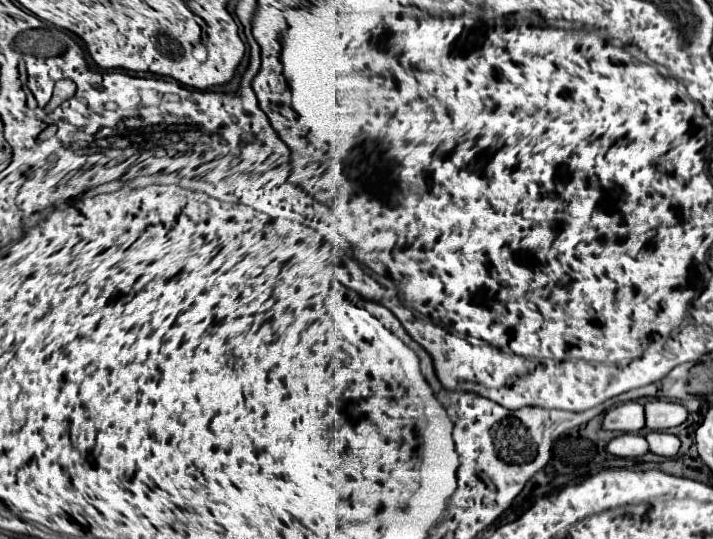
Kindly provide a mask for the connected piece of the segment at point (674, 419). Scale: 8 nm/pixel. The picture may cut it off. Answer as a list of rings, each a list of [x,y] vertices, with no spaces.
[[[668,400],[648,402],[644,406],[644,414],[646,414],[646,428],[650,428],[650,430],[674,428],[674,426],[682,424],[688,416],[684,406],[680,406],[676,402],[668,402]]]

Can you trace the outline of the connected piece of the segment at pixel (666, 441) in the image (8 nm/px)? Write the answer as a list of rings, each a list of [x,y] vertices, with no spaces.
[[[648,432],[646,440],[648,440],[650,452],[658,456],[666,456],[666,458],[674,456],[680,448],[680,440],[668,432]]]

